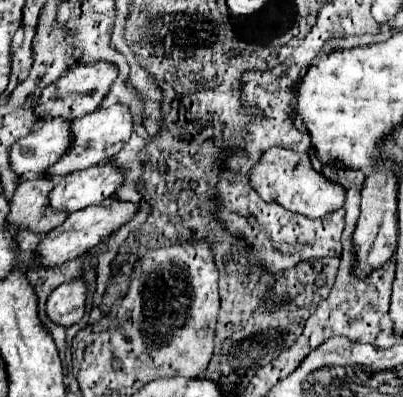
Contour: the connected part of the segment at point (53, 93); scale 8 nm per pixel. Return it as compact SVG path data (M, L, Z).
M75 64L59 80L55 80L43 90L41 100L35 110L41 118L61 116L67 120L75 120L79 116L85 116L101 106L117 74L119 74L119 68L113 64Z

